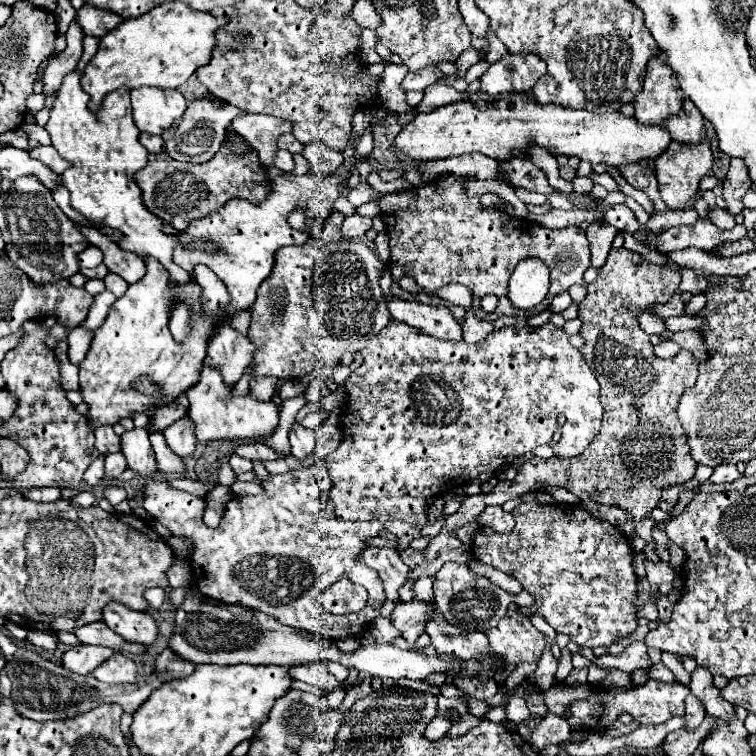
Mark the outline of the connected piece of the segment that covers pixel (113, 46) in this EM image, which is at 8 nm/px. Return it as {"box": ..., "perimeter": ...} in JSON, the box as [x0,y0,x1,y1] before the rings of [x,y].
{"box":[82,3,226,111],"perimeter":[[[164,3],[136,19],[126,19],[120,27],[102,37],[98,53],[84,69],[82,87],[90,95],[88,107],[98,111],[102,99],[126,85],[130,89],[152,85],[176,89],[188,81],[198,67],[206,65],[216,47],[216,31],[224,27],[226,17],[214,17],[208,11],[190,9],[184,3]]]}

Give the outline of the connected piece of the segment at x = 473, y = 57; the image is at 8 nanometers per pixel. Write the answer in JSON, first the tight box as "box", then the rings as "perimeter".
{"box":[456,49,484,77],"perimeter":[[[468,49],[468,51],[464,51],[464,53],[462,53],[462,55],[456,59],[456,67],[458,67],[456,77],[464,77],[466,69],[468,69],[470,65],[478,63],[482,57],[484,57],[484,55],[482,55],[480,51],[476,51],[476,49]]]}

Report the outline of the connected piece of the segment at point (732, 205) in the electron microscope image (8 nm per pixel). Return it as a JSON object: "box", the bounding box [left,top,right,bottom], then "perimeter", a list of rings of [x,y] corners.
{"box":[722,159,752,215],"perimeter":[[[730,159],[730,169],[726,173],[726,179],[722,183],[724,193],[722,199],[726,201],[726,211],[730,215],[738,215],[744,209],[742,197],[752,187],[752,181],[748,177],[748,167],[740,159]]]}

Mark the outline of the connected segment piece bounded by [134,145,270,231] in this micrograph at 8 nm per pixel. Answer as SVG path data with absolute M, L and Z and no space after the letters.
M222 145L208 163L200 165L174 161L166 151L150 153L148 165L136 171L134 179L142 191L142 199L144 205L148 205L148 211L170 223L176 231L184 231L190 221L218 211L230 199L246 199L250 203L260 203L270 191L266 169L258 163L258 153L248 151L238 157L226 145Z

